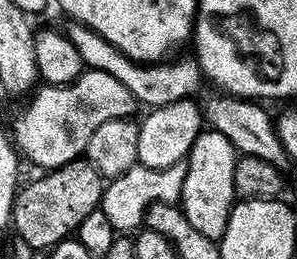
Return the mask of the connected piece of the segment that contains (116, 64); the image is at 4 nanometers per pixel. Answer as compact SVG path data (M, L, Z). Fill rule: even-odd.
M72 22L70 26L71 28L66 28L65 33L71 38L73 45L77 45L77 53L81 53L84 64L90 70L104 71L109 73L109 77L117 77L117 81L121 81L121 85L125 85L125 89L129 89L129 93L133 93L136 104L143 106L144 103L144 108L154 109L182 99L191 99L194 91L199 87L199 82L203 79L204 72L201 67L201 72L199 72L194 58L191 58L192 60L179 59L172 67L134 63L129 56L122 55L114 45L105 41L105 37L101 37L95 31L90 31L83 24Z

